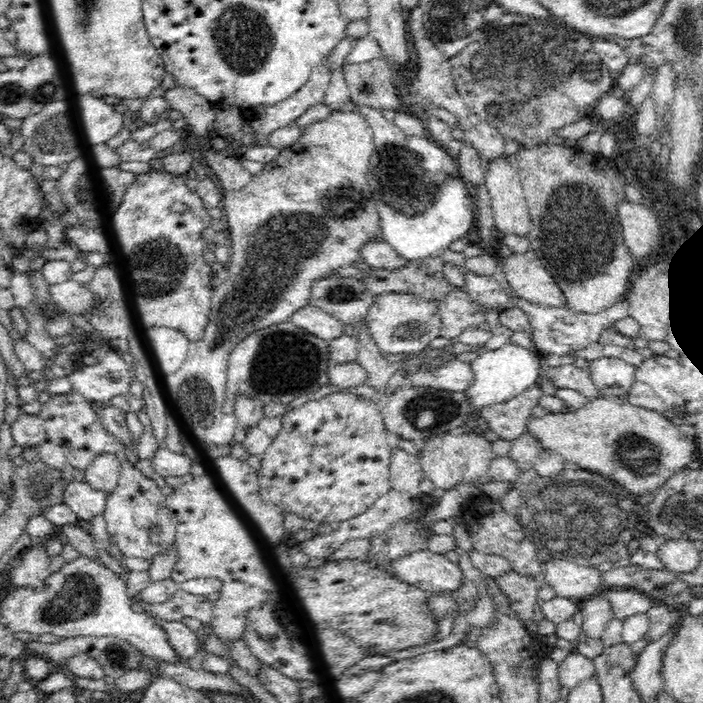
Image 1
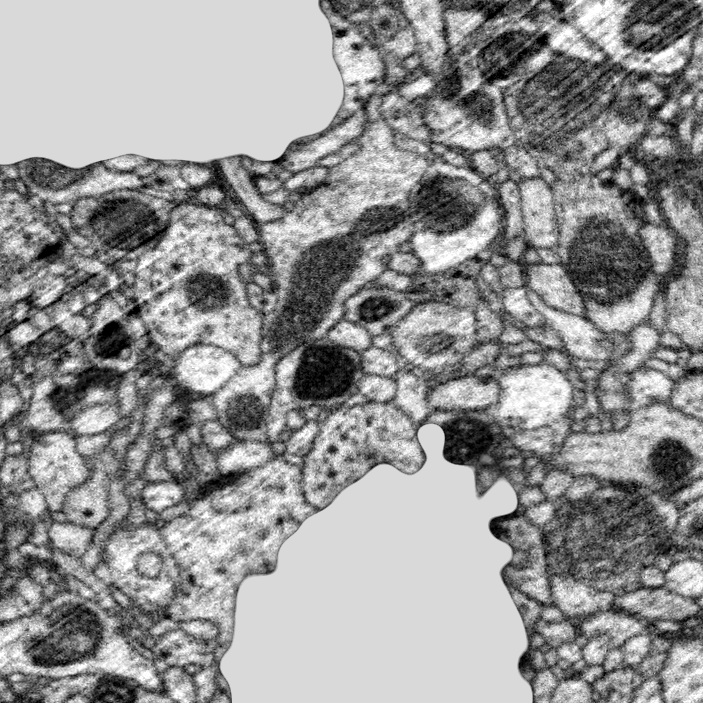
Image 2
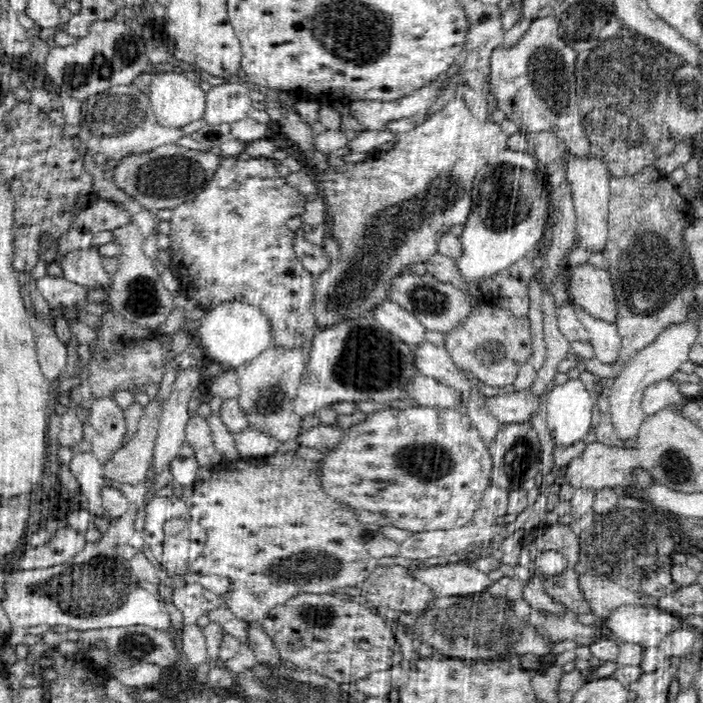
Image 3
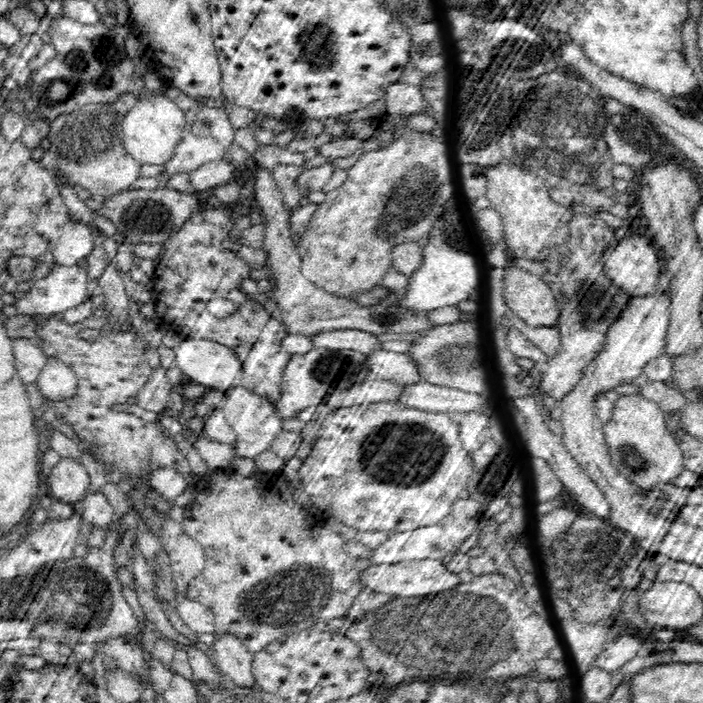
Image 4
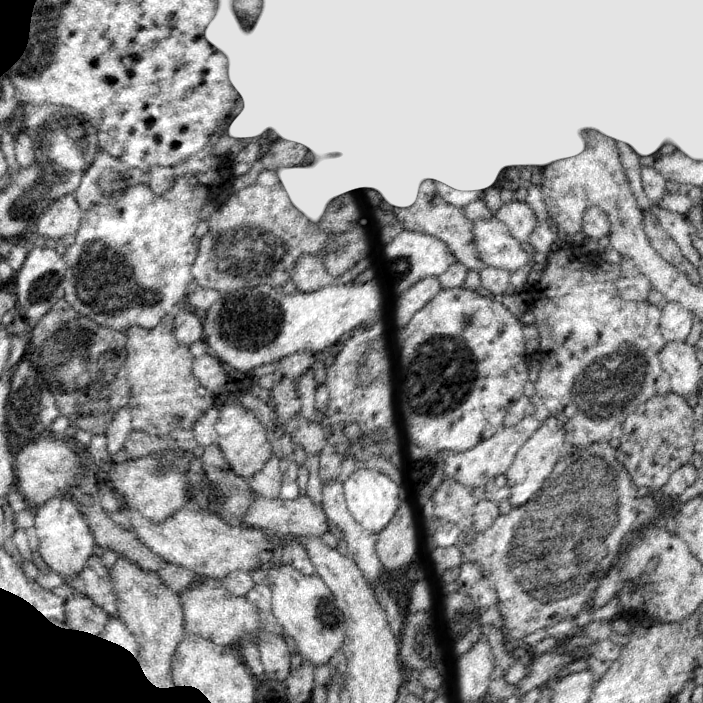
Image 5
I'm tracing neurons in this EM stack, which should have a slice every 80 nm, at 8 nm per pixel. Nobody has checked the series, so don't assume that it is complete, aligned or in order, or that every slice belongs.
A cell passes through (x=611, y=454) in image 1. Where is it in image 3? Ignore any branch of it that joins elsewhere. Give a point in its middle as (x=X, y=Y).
(x=670, y=448)

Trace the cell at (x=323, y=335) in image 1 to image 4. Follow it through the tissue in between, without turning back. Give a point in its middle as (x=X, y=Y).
(x=365, y=342)

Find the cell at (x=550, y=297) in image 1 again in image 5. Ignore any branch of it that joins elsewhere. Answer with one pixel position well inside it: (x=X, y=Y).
(x=243, y=440)

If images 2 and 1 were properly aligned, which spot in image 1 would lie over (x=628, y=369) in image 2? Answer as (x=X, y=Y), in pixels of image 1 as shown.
(x=587, y=354)

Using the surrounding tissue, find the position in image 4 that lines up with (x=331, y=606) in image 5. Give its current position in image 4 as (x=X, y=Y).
(x=619, y=450)

